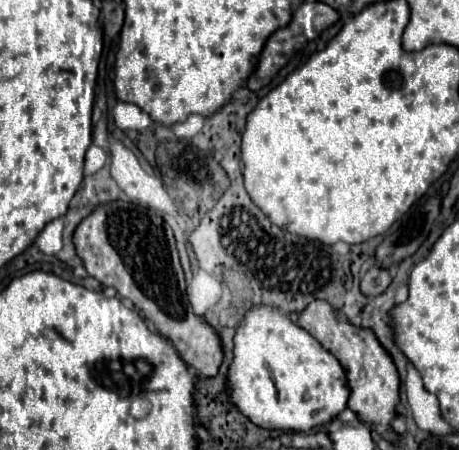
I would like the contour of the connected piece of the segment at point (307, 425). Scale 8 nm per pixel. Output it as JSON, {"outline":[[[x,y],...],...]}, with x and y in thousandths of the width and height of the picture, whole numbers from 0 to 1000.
{"outline":[[[556,678],[521,713],[508,744],[508,807],[499,811],[490,860],[499,896],[508,896],[525,922],[573,953],[669,962],[682,949],[721,936],[756,904],[756,842],[747,838],[747,816],[739,802],[730,802],[730,793],[712,784],[695,758],[678,749],[678,740],[590,678]]]}

